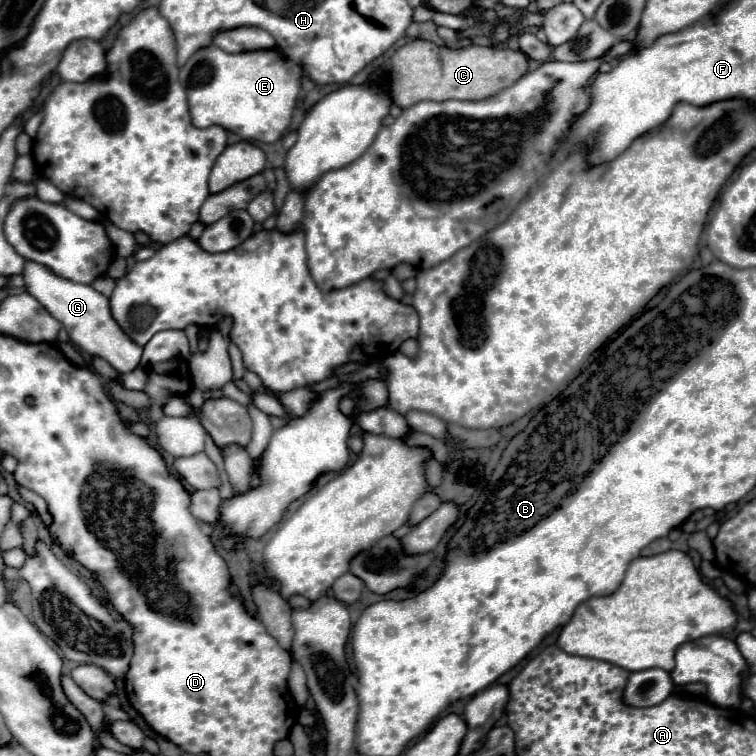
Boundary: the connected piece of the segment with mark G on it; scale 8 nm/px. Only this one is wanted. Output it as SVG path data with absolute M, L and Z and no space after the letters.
M27 262L23 278L27 282L29 294L37 298L49 310L49 314L55 316L65 326L73 344L77 344L91 356L107 360L119 374L127 374L139 366L143 348L135 344L113 320L109 300L103 294L93 290L89 284L61 280L59 276L53 276L53 272L49 272L47 268L41 268L39 264L33 262Z

